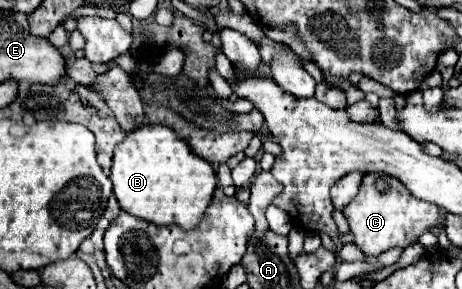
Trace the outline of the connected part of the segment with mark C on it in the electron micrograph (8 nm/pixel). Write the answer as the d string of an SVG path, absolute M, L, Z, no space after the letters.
M366 172L362 178L362 188L356 198L344 208L344 216L350 224L350 232L356 236L354 244L370 256L378 256L390 248L406 248L418 242L418 236L434 230L440 218L440 210L436 204L418 200L410 194L410 190L382 172Z

